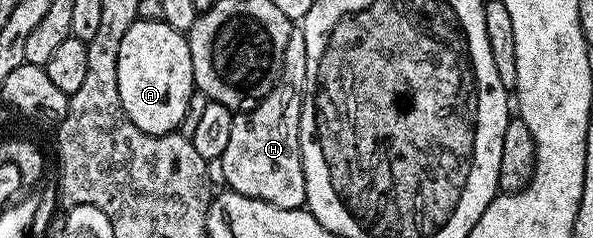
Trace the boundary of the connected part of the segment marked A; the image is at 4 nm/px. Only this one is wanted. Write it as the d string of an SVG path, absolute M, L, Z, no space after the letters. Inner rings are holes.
M138 19L119 45L119 101L145 135L176 132L195 90L188 38L163 21Z

